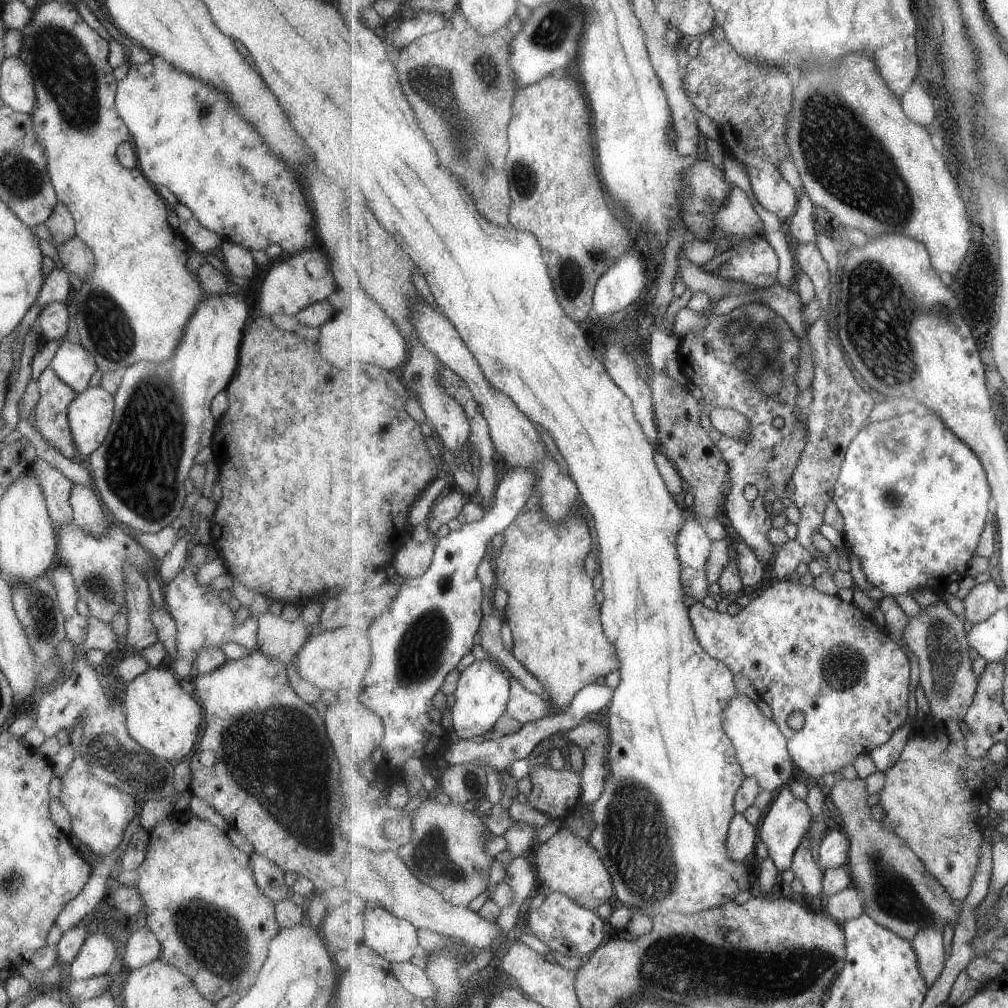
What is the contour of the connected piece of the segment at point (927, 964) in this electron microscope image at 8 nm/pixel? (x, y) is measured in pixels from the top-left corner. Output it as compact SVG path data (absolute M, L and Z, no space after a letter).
M930 926L924 928L913 943L920 955L920 968L929 986L934 986L940 980L949 961L949 945L944 942L944 934L938 928Z

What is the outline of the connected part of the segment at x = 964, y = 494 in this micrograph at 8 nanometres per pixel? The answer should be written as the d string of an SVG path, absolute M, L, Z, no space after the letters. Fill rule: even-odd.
M910 412L904 416L892 418L888 422L888 426L882 426L880 423L868 423L867 425L868 428L864 428L864 432L860 432L860 436L857 436L850 445L846 462L844 462L844 470L842 470L836 488L834 488L834 500L845 519L846 542L852 549L852 553L860 559L867 580L874 587L877 586L884 591L886 595L905 594L911 596L913 591L921 591L924 588L933 589L936 593L943 594L952 582L960 583L968 575L972 558L976 556L976 550L980 546L982 532L988 526L988 520L993 518L990 513L992 488L990 488L988 472L980 460L980 455L976 454L976 451L968 446L968 443L964 442L964 439L961 439L938 414L928 414L924 418L918 418L916 412Z

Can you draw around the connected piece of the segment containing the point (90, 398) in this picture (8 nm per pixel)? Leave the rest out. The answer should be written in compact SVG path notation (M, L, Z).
M101 386L86 388L68 405L68 422L81 460L100 448L110 430L114 409L114 395Z

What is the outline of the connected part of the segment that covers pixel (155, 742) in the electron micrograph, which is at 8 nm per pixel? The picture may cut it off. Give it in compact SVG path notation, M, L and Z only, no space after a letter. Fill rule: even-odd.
M164 668L148 669L134 680L123 684L122 704L130 736L140 746L173 764L186 758L196 744L203 708L182 688L178 676Z

